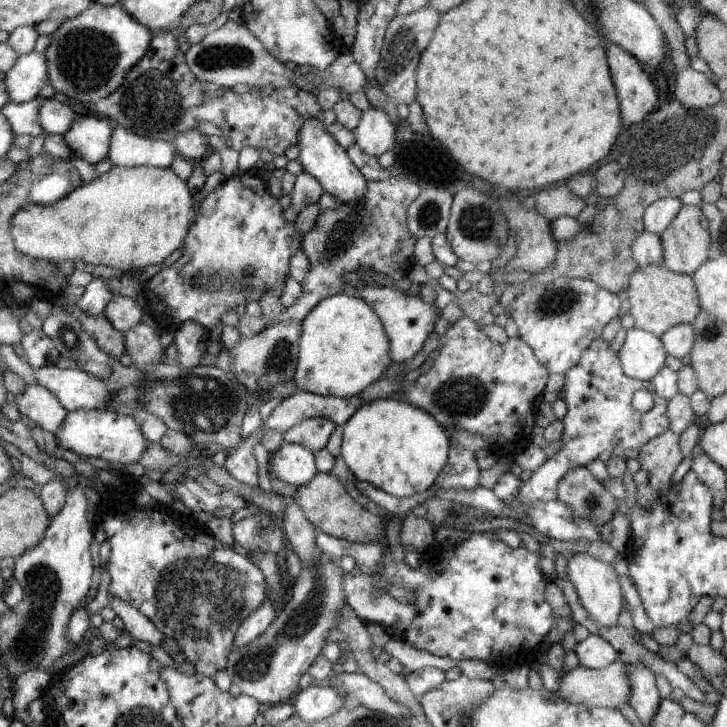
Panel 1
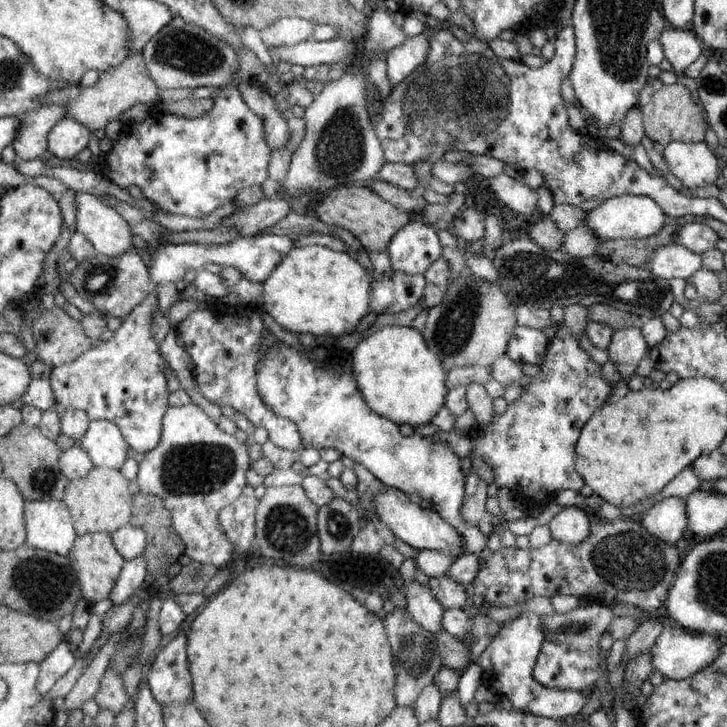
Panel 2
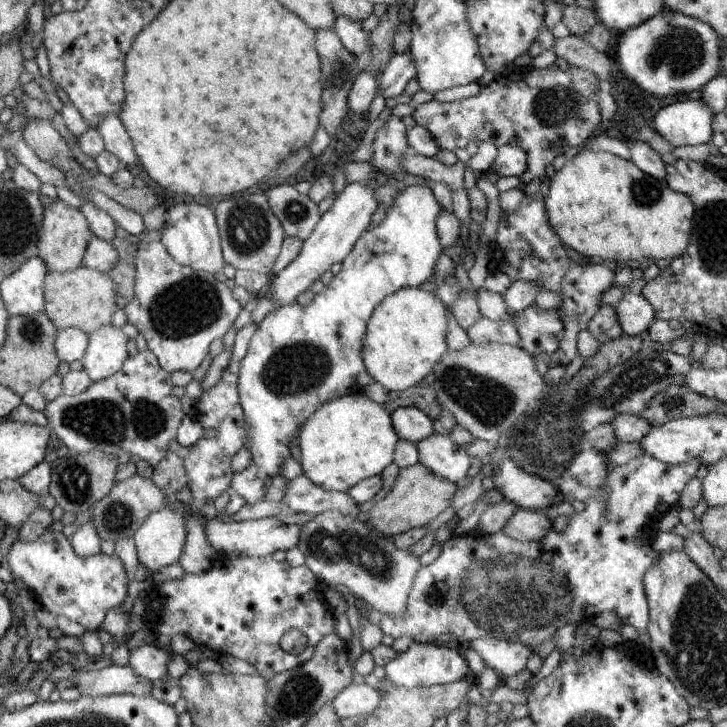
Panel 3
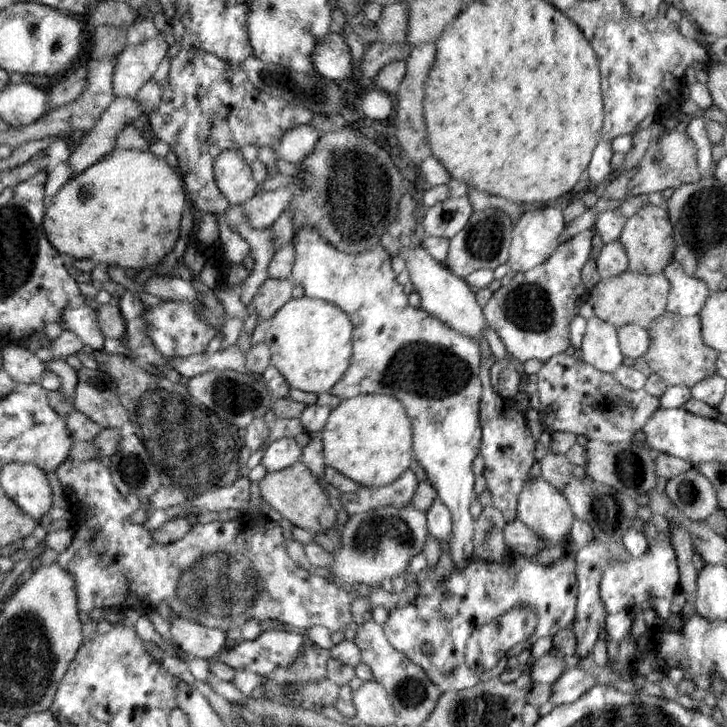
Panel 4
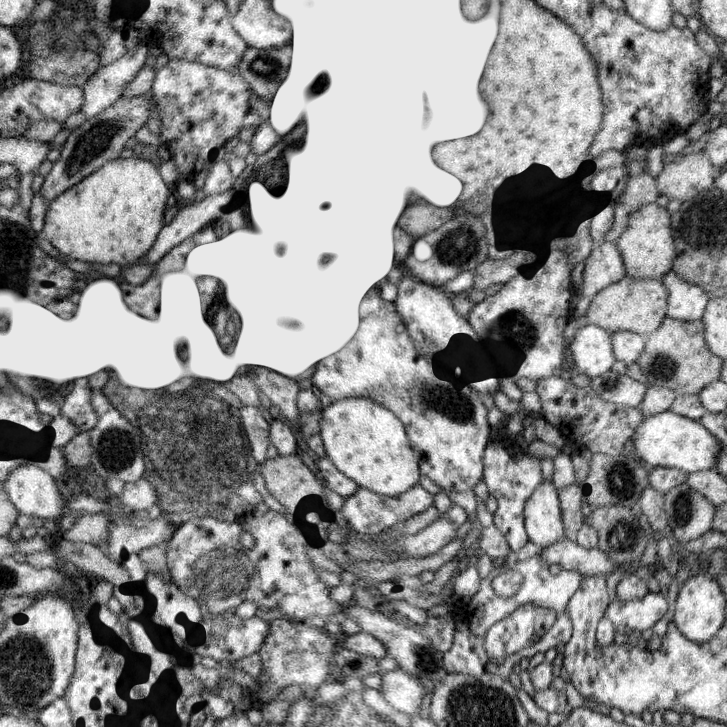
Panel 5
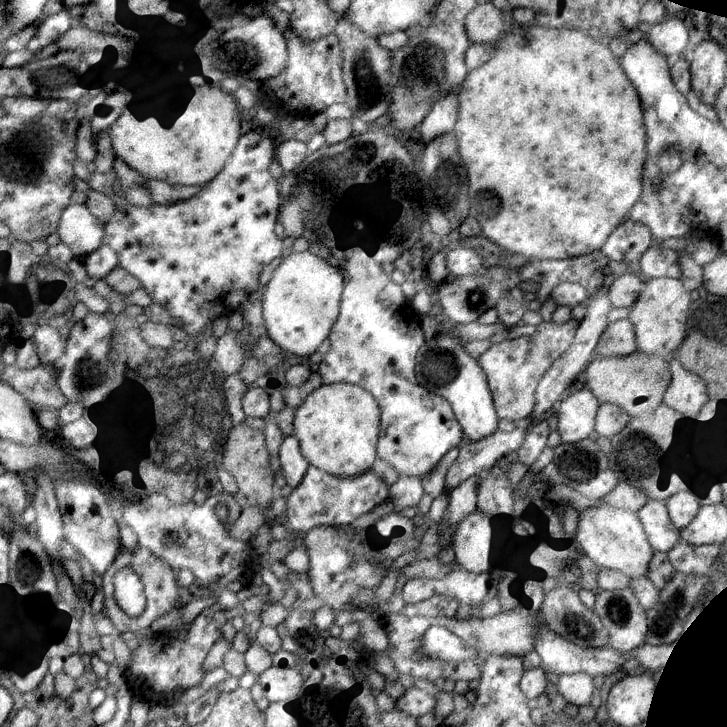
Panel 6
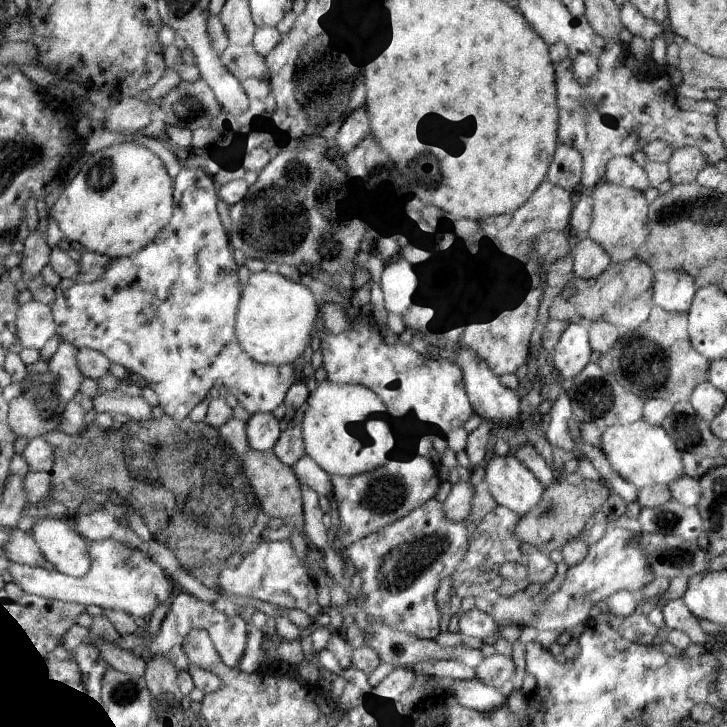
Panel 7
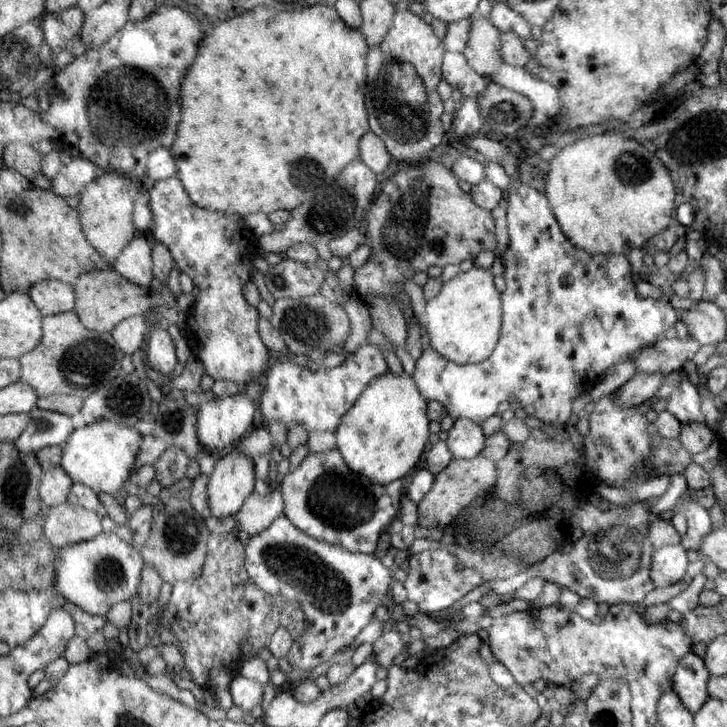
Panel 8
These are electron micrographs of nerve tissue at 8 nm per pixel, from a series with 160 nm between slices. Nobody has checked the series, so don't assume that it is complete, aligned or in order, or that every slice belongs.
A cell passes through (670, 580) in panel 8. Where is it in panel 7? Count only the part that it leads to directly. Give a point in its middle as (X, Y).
(68, 551)

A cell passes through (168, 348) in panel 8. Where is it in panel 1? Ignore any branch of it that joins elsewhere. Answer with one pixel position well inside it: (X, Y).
(643, 355)

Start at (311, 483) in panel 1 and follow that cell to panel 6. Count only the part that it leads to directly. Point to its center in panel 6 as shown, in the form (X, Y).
(246, 459)

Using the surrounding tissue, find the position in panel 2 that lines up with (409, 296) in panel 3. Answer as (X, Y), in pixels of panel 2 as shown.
(426, 417)

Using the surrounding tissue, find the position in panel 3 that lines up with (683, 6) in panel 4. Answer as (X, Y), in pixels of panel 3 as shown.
(43, 3)

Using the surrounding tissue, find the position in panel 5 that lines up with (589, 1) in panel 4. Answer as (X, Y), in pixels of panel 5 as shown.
(596, 1)

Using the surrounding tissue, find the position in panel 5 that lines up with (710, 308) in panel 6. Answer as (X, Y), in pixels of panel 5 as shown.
(682, 214)

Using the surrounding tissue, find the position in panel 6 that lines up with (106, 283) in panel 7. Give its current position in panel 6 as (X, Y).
(144, 206)

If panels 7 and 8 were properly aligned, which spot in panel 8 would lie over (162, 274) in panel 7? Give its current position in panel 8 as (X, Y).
(564, 275)

